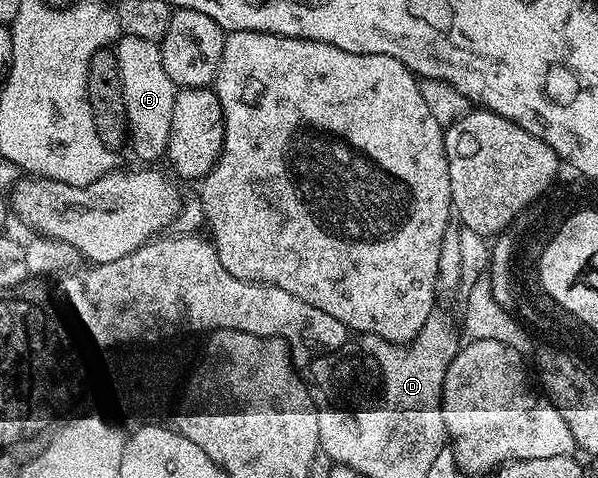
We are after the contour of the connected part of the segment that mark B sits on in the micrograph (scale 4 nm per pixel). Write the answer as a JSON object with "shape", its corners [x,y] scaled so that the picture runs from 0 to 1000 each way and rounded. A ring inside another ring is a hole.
{"shape":[[[202,69],[191,90],[197,151],[204,167],[207,232],[214,245],[217,314],[236,331],[236,341],[261,343],[281,318],[284,259],[291,243],[291,218],[298,195],[296,180],[278,159],[271,136],[271,109],[266,88],[237,84],[236,77]]]}

